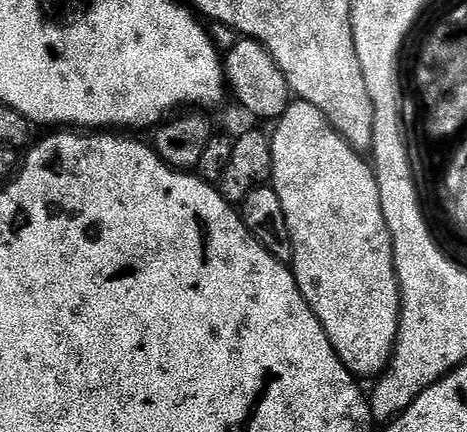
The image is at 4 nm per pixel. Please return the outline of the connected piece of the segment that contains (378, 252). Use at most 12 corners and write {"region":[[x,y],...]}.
{"region":[[314,104],[271,131],[290,269],[357,379],[400,281],[376,172]]}

